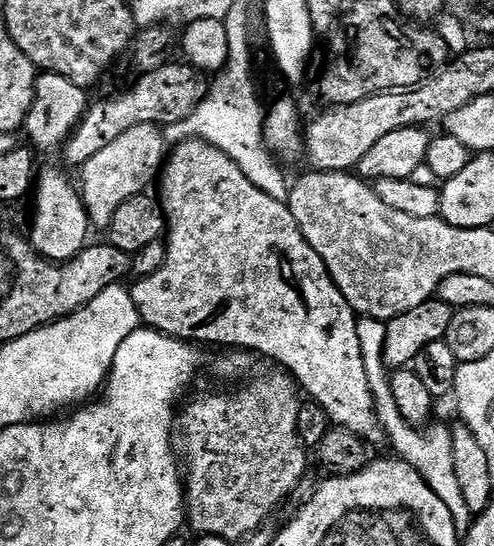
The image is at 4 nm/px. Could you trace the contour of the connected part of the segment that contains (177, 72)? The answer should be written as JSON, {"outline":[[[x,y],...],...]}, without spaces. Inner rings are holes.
{"outline":[[[172,62],[155,72],[146,72],[140,75],[136,84],[128,86],[124,92],[111,96],[108,100],[92,103],[89,111],[79,122],[78,127],[70,135],[65,144],[67,160],[75,166],[82,166],[94,158],[97,153],[109,146],[118,136],[133,130],[133,126],[157,124],[160,126],[171,125],[189,118],[198,108],[198,104],[207,96],[208,81],[200,69],[190,63]]]}

